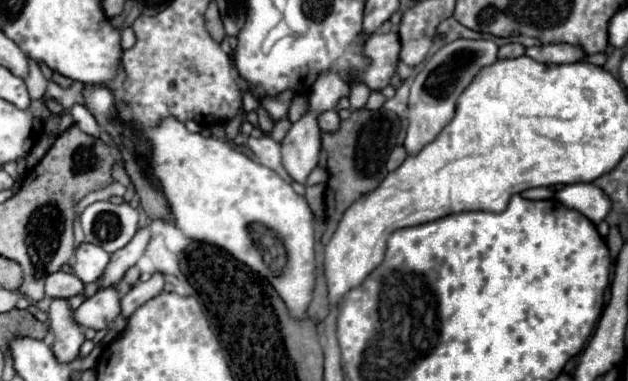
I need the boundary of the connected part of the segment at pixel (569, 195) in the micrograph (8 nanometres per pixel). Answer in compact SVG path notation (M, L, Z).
M593 183L565 185L563 189L559 189L555 193L555 197L565 207L575 209L575 211L583 213L587 219L595 221L595 225L605 219L605 215L609 213L609 207L611 207L609 197Z

